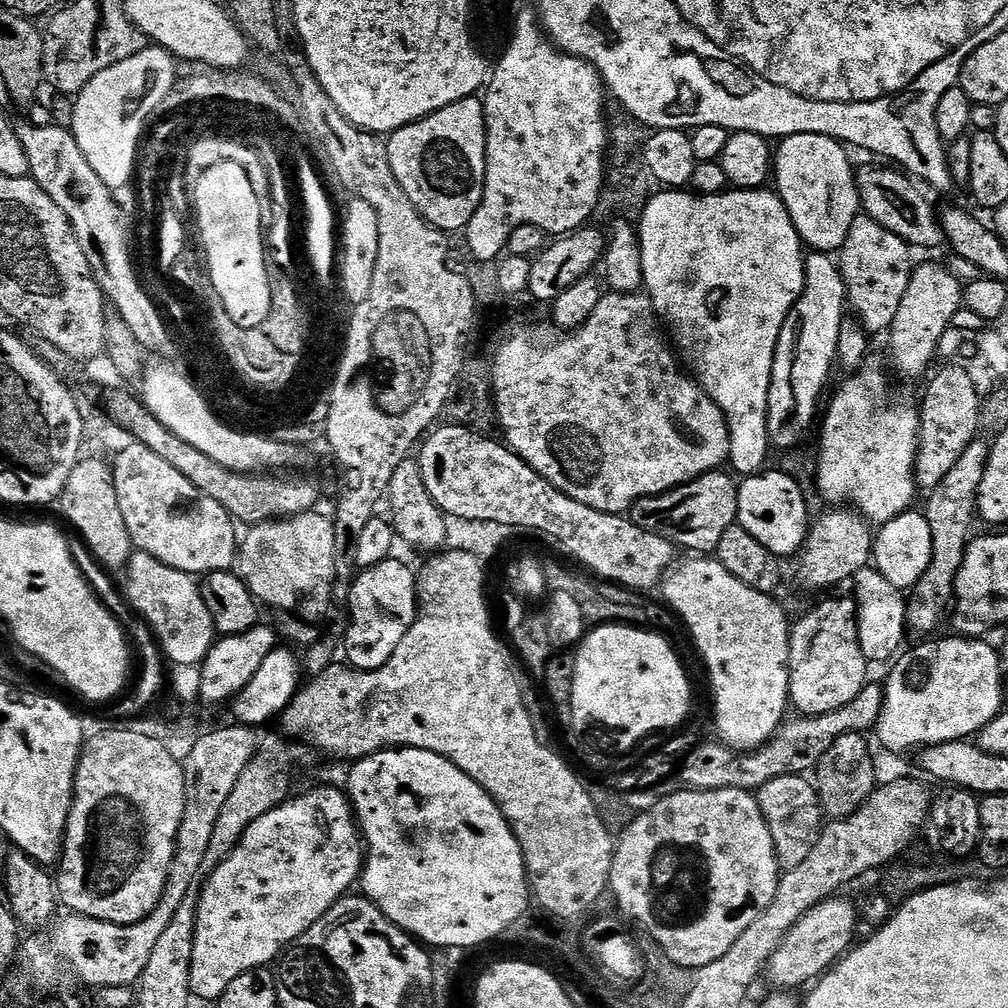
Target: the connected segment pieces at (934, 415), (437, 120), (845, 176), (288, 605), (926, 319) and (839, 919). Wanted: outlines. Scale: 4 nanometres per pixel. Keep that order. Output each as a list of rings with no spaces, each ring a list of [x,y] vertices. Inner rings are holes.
[[[944,366],[944,369],[933,378],[928,384],[928,389],[924,392],[924,404],[919,405],[920,410],[920,445],[916,451],[916,486],[920,490],[931,490],[938,486],[938,482],[942,482],[942,478],[946,478],[946,474],[950,474],[950,469],[954,466],[954,462],[958,462],[958,458],[962,458],[962,450],[966,450],[966,446],[970,446],[972,440],[977,439],[978,429],[981,427],[980,407],[982,401],[982,392],[976,389],[976,384],[972,381],[972,376],[964,368],[948,368],[952,366]]]
[[[479,95],[467,96],[387,137],[394,178],[420,215],[445,234],[463,233],[482,202],[486,174],[486,122]]]
[[[818,134],[785,136],[779,141],[780,149],[774,152],[774,185],[780,201],[786,206],[801,241],[809,249],[825,254],[839,253],[840,248],[850,233],[851,223],[861,215],[860,189],[856,186],[856,172],[852,160],[848,157],[849,149],[834,138]]]
[[[313,510],[303,512],[301,516],[290,516],[283,520],[270,520],[266,524],[254,524],[247,529],[248,532],[243,533],[242,539],[238,544],[238,575],[243,580],[246,587],[252,591],[252,595],[256,597],[261,605],[269,604],[277,613],[293,613],[299,614],[303,619],[311,622],[319,621],[319,616],[327,610],[328,604],[332,600],[332,582],[336,579],[336,567],[334,566],[334,526],[329,517],[319,516],[319,511]]]
[[[924,264],[921,268],[913,267],[911,274],[898,314],[886,332],[888,356],[892,359],[893,370],[900,376],[920,376],[927,370],[928,363],[937,359],[940,335],[952,327],[954,314],[958,314],[964,302],[965,285],[943,267]]]
[[[829,898],[824,900],[814,910],[810,910],[782,938],[782,946],[768,960],[767,979],[776,983],[780,990],[796,990],[803,984],[811,985],[820,979],[829,968],[833,967],[853,947],[858,923],[858,908],[848,900]]]

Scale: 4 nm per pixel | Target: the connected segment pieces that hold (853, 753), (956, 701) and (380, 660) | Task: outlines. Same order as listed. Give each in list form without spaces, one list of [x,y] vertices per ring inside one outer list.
[[[863,733],[842,735],[820,759],[816,767],[814,786],[817,790],[821,811],[830,820],[842,820],[859,810],[875,791],[876,768]]]
[[[952,634],[949,640],[938,641],[936,648],[928,643],[932,642],[924,642],[913,652],[905,651],[891,665],[888,684],[883,685],[884,705],[874,736],[880,739],[882,747],[892,752],[904,752],[907,748],[923,750],[951,740],[975,737],[1003,709],[1000,708],[1004,704],[1000,656],[984,644],[988,642]]]
[[[389,558],[374,565],[372,568],[363,569],[353,579],[352,592],[348,596],[346,611],[348,611],[348,660],[355,671],[361,672],[377,672],[382,666],[386,666],[386,662],[390,662],[390,658],[394,654],[394,650],[398,650],[398,646],[402,646],[402,638],[406,638],[406,634],[412,628],[412,624],[416,621],[416,613],[418,605],[416,603],[416,578],[417,573],[411,572],[402,561],[396,558]]]

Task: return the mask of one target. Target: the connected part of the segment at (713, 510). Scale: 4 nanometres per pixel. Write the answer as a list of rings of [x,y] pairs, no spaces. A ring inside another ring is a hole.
[[[724,470],[707,472],[680,488],[671,488],[660,496],[648,496],[637,500],[630,509],[634,526],[650,534],[658,534],[681,549],[689,548],[692,554],[715,553],[718,542],[726,530],[737,523],[738,484]],[[684,547],[684,548],[683,548]]]

